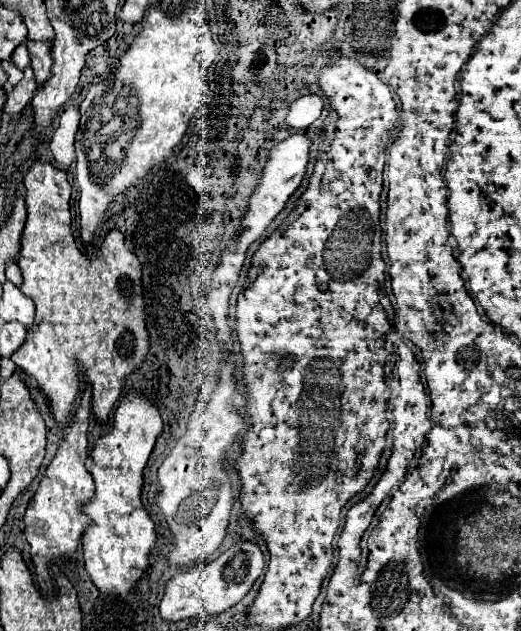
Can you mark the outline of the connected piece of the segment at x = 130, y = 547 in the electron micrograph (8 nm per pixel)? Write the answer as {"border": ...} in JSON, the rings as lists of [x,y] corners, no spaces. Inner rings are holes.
{"border":[[[130,391],[118,401],[112,429],[100,435],[90,451],[90,473],[96,491],[88,503],[80,505],[82,513],[86,513],[92,521],[92,525],[82,535],[82,549],[88,575],[104,593],[130,593],[144,573],[142,567],[148,567],[148,555],[156,543],[156,527],[140,501],[140,491],[142,469],[154,449],[160,431],[162,417],[158,409],[142,393]]]}

